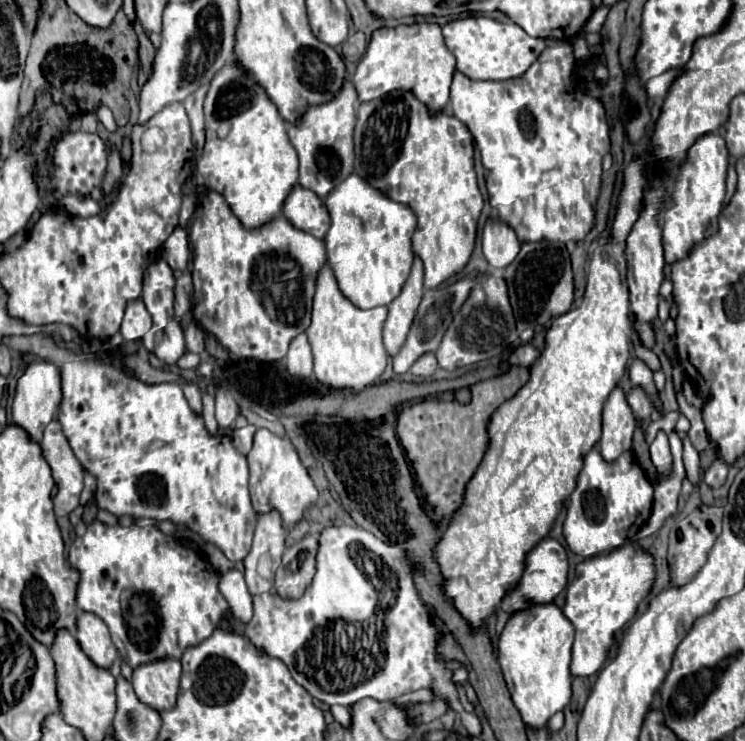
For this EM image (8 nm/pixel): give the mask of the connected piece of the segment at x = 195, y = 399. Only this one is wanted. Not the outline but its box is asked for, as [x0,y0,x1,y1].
[183,383,201,413]

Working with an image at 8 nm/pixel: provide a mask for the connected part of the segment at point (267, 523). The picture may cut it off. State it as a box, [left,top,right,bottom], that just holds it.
[243,511,287,595]

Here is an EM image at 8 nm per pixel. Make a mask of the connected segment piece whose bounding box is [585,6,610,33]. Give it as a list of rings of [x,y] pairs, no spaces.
[[[598,7],[586,24],[586,33],[598,33],[607,18],[609,7]]]

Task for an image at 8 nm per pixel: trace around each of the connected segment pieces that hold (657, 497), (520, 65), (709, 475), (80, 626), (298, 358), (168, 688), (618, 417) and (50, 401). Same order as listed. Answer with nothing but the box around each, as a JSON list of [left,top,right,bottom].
[[634,429,685,540],[443,15,545,81],[703,459,729,489],[75,611,119,669],[285,333,313,379],[133,659,181,711],[599,387,635,461],[13,361,61,441]]

